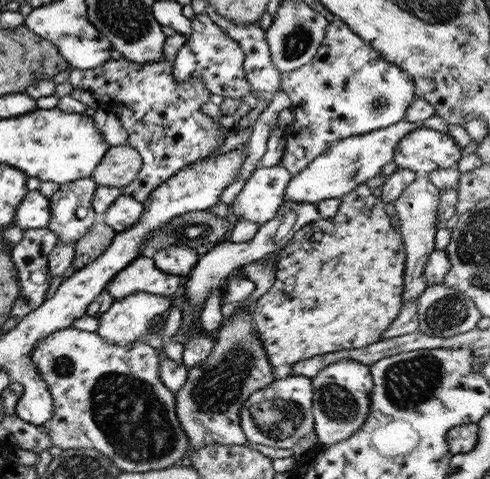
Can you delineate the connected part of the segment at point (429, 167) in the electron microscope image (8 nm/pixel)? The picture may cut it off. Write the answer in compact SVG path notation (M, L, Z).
M421 126L404 136L393 161L398 167L426 175L434 170L456 167L463 157L462 151L451 135Z

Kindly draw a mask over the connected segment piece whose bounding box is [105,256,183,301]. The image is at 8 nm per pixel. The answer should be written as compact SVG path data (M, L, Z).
M140 256L117 272L105 290L114 301L136 292L172 298L182 277L158 269L152 257Z

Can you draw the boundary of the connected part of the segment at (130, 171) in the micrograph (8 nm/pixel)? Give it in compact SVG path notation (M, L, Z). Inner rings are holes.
M124 144L113 146L104 156L102 163L94 170L91 179L97 183L97 187L124 189L138 177L138 174L141 172L142 163L143 161L139 153L134 148L131 148L130 145Z

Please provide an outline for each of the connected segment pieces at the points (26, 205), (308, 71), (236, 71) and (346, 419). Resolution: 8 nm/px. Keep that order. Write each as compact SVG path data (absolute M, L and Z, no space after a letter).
M34 190L22 199L13 223L23 230L47 228L51 220L50 210L50 199Z
M340 19L327 24L326 36L312 60L293 71L281 73L281 76L279 90L290 97L290 109L294 118L292 124L284 129L284 136L289 142L285 146L280 165L290 172L291 177L305 170L307 164L323 154L330 145L351 136L396 124L406 116L408 106L417 99L414 81L410 79L410 75L398 65L386 61L378 49L367 44Z
M206 12L194 14L190 21L192 21L192 34L186 36L186 42L178 50L174 61L174 78L178 82L188 82L190 78L196 76L210 94L220 94L226 100L228 98L242 99L250 94L251 86L244 71L245 54L242 46L236 40L232 40L224 32L224 28L212 22L212 18Z
M340 359L326 365L316 376L311 378L313 388L313 417L317 442L315 447L328 448L328 445L346 440L362 427L370 411L372 375L369 365L354 359Z

